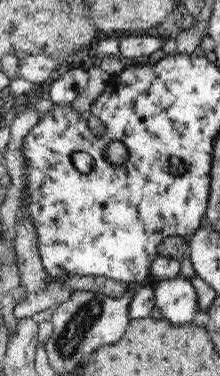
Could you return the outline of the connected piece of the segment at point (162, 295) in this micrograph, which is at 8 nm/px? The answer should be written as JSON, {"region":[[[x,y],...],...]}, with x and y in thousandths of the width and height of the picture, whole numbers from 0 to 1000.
{"region":[[[841,737],[741,742],[709,755],[714,816],[791,862],[923,856],[900,811],[900,785],[873,753]]]}

